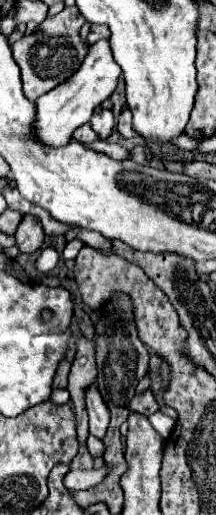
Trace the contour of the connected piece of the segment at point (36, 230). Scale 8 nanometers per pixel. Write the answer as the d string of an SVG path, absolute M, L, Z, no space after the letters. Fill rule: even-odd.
M24 215L18 229L16 229L16 245L22 253L34 253L44 243L44 231L40 219L34 215Z

